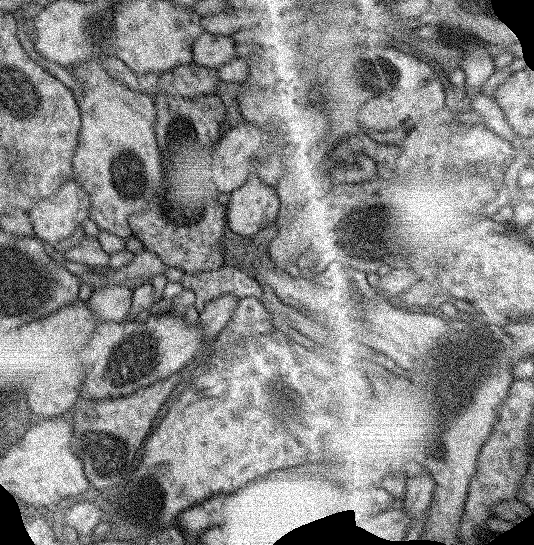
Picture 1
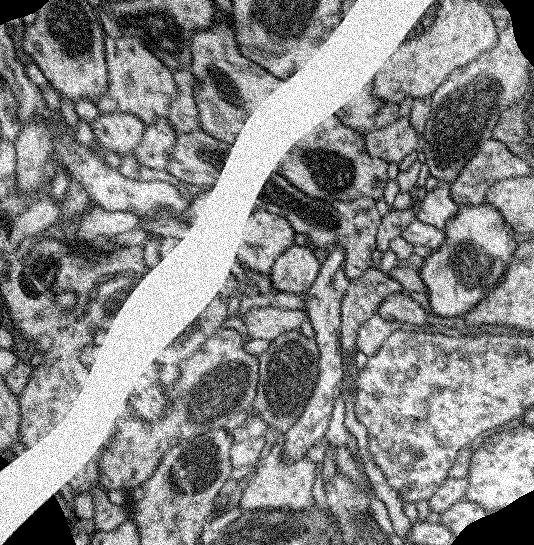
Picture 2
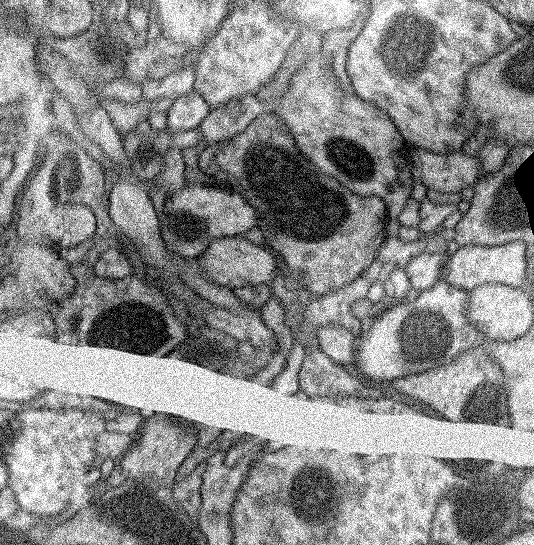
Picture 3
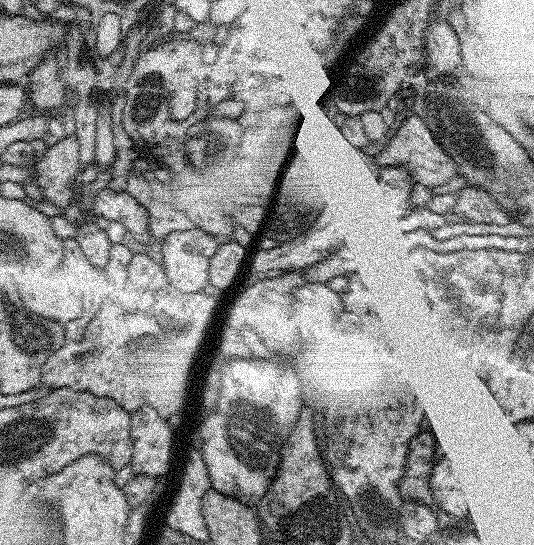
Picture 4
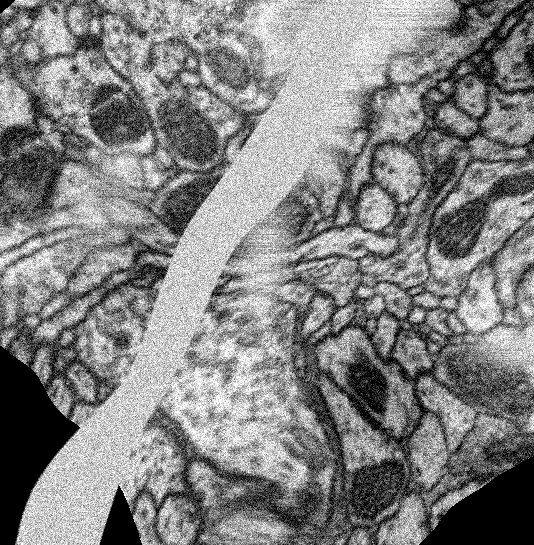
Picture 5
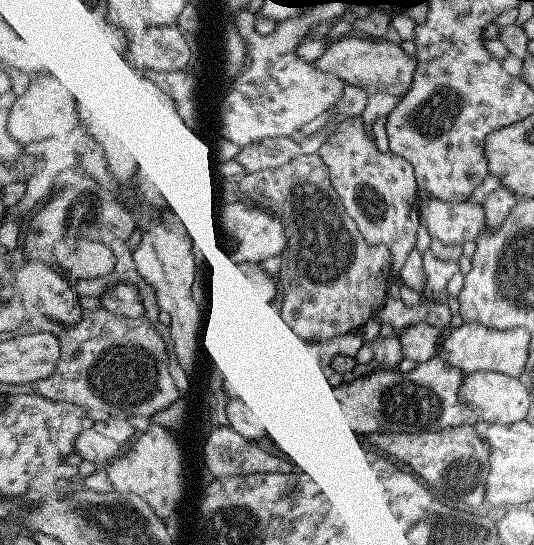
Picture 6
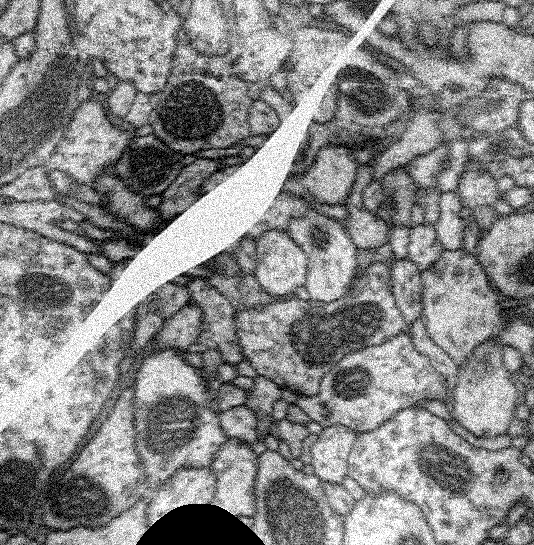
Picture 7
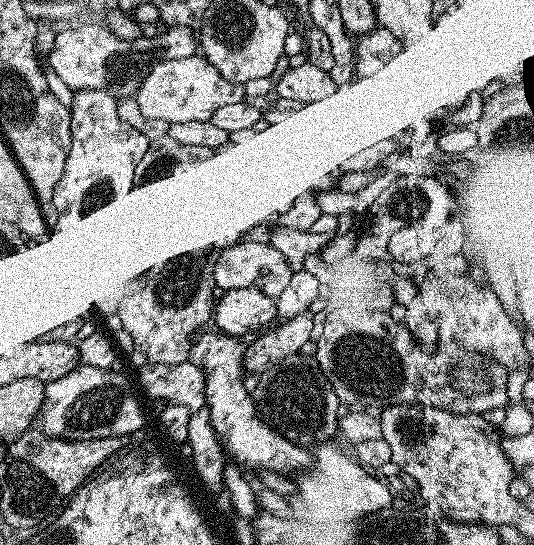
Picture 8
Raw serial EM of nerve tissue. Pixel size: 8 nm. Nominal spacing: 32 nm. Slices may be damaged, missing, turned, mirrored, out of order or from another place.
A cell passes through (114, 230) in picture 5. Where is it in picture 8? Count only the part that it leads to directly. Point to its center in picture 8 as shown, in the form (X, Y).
(275, 481)

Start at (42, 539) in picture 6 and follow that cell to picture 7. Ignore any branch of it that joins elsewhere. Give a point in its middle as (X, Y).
(23, 45)

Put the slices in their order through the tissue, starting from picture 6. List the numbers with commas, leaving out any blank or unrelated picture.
6, 3, 7, 1, 8, 4, 2, 5

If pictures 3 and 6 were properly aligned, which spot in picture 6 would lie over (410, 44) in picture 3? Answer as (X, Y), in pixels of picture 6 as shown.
(443, 110)

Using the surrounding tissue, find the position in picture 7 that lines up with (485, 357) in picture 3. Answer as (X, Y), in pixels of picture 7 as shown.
(134, 493)

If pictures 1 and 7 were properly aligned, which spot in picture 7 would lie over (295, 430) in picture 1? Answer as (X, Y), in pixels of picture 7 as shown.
(10, 290)

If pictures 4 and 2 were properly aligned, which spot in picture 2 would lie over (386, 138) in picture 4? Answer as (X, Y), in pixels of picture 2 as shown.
(258, 456)

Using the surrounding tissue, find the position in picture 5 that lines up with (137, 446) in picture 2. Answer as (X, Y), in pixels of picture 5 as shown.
(133, 52)

